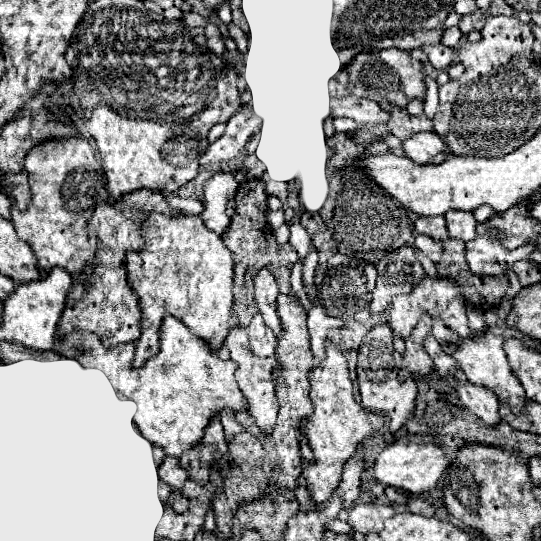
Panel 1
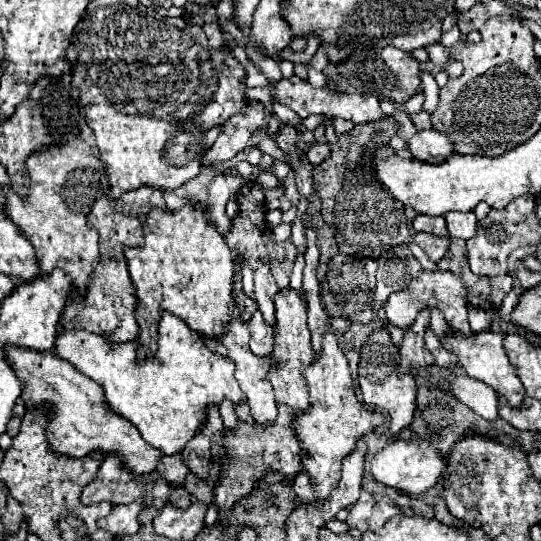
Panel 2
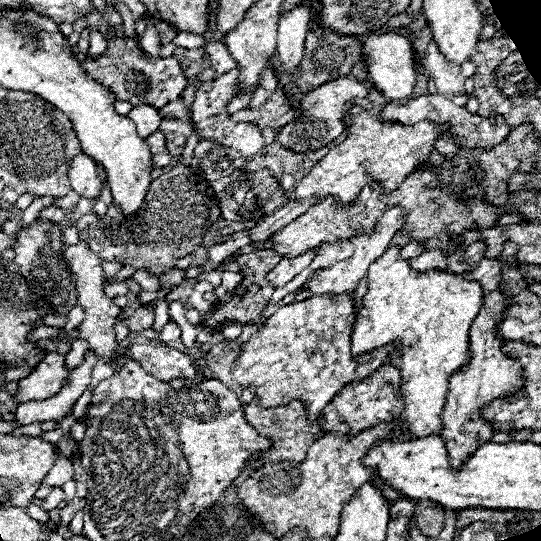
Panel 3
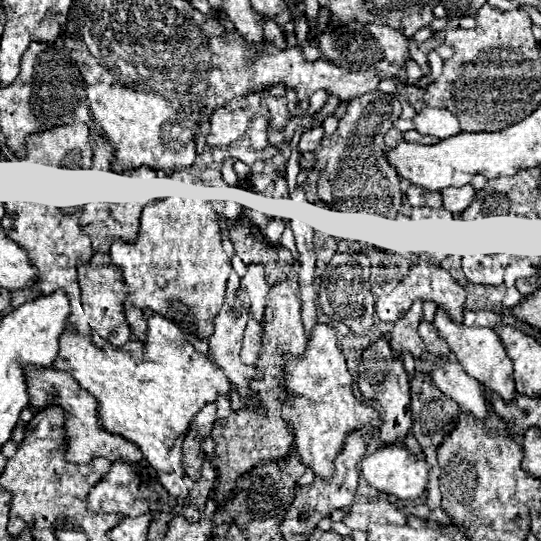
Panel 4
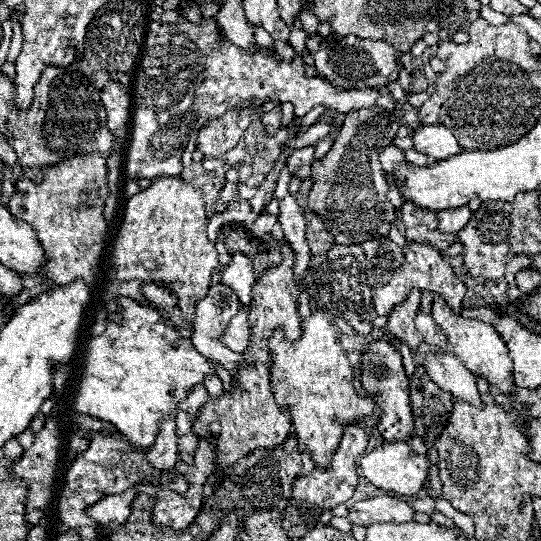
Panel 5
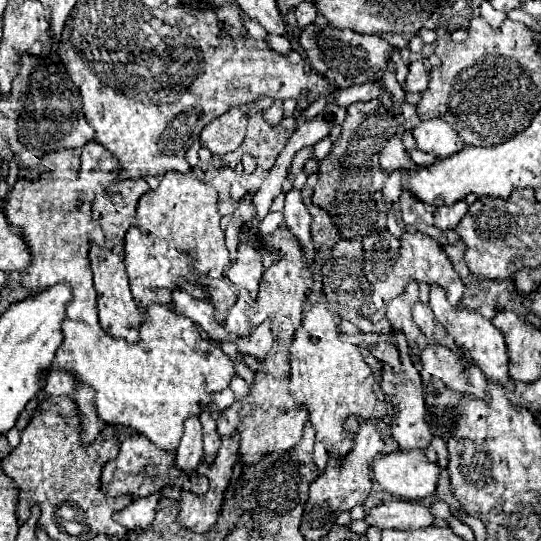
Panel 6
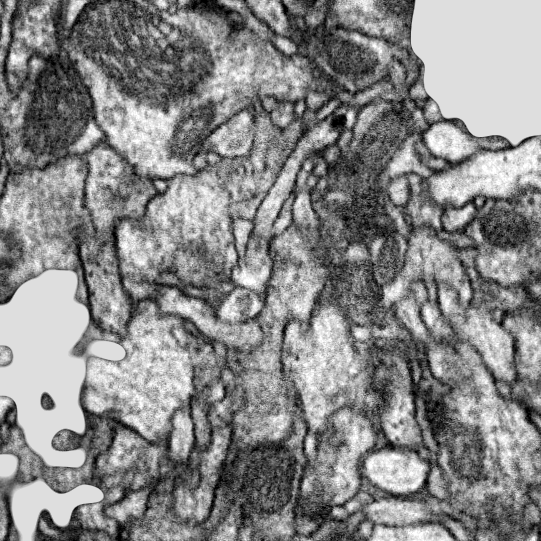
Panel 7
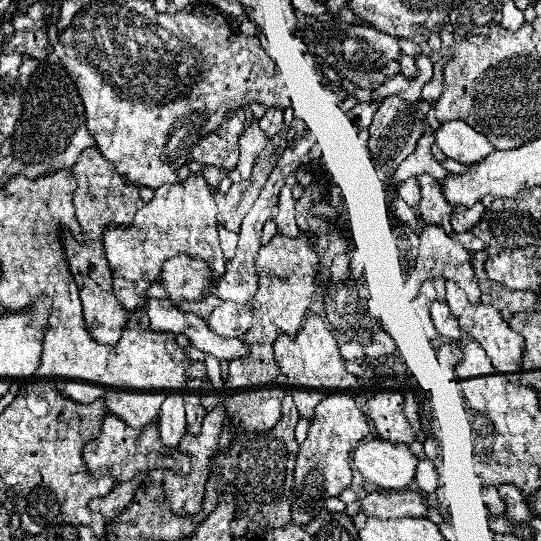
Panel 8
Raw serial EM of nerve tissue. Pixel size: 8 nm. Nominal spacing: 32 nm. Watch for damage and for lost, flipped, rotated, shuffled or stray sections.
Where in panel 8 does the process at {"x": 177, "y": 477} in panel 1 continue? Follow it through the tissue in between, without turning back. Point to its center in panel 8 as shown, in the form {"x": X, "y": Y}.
{"x": 172, "y": 415}

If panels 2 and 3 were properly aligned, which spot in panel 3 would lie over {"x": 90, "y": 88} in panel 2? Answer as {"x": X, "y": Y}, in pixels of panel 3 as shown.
{"x": 185, "y": 512}

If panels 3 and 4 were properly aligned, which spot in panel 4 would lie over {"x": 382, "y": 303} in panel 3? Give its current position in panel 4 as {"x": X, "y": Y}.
{"x": 187, "y": 367}

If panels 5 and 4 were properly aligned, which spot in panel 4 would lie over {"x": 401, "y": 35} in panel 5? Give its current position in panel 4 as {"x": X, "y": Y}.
{"x": 405, "y": 18}

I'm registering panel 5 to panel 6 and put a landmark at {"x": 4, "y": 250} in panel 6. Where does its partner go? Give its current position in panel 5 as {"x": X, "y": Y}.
{"x": 11, "y": 249}

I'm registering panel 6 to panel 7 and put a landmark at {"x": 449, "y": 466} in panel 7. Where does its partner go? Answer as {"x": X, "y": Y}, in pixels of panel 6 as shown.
{"x": 458, "y": 470}

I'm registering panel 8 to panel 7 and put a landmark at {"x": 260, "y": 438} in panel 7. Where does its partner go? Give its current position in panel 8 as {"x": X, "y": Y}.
{"x": 252, "y": 428}

